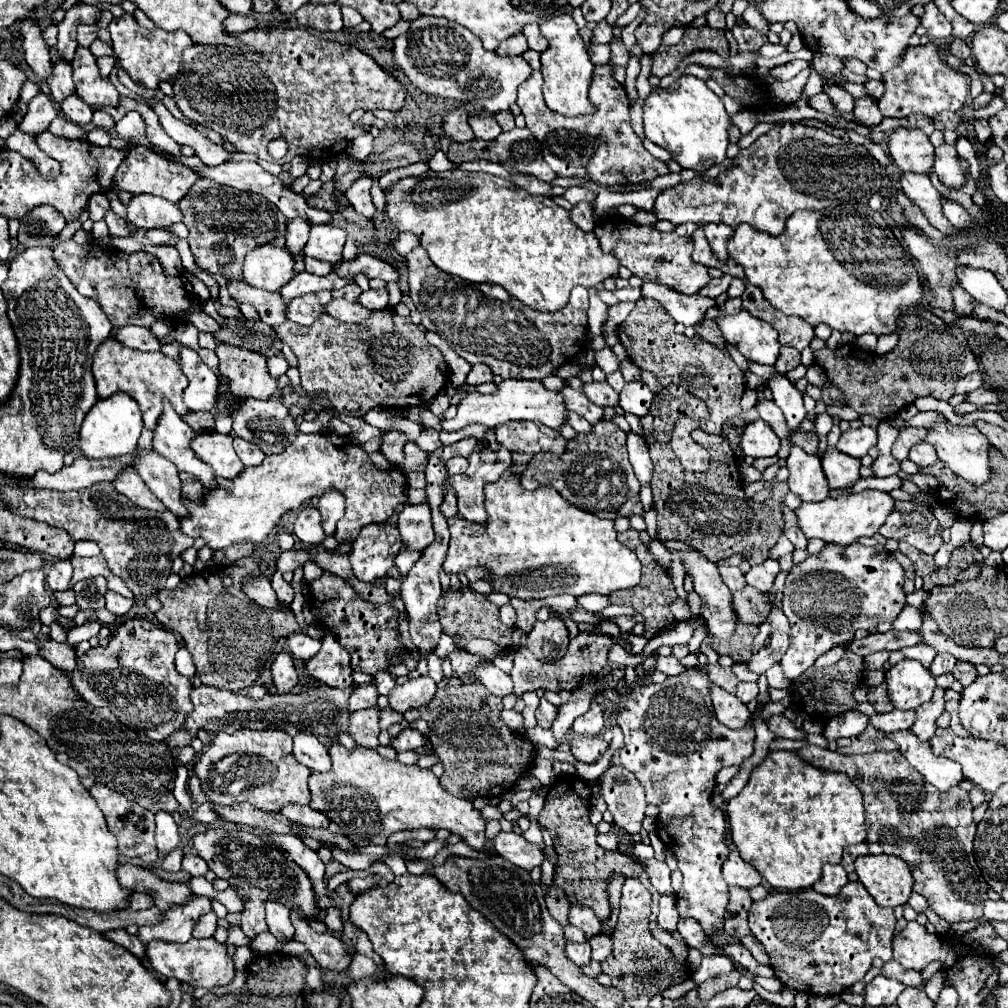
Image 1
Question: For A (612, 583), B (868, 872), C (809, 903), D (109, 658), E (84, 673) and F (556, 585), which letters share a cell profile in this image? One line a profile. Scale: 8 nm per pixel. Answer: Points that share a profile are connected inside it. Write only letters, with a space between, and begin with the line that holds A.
A F
B
C
D E

